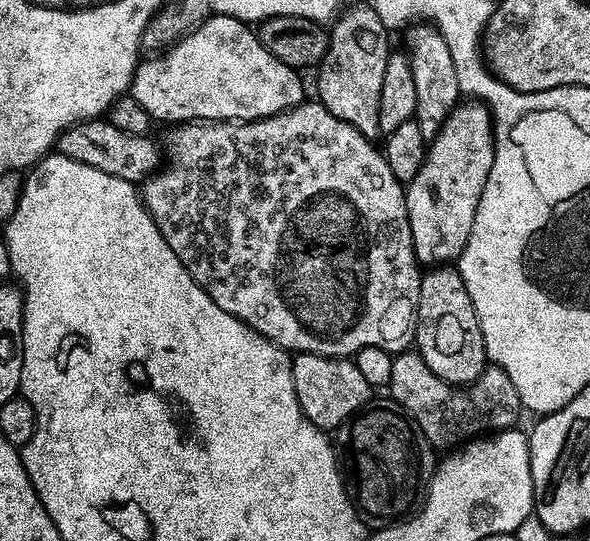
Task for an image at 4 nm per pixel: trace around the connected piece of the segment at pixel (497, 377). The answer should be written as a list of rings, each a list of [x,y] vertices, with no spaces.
[[[399,352],[391,362],[390,397],[407,411],[436,451],[447,452],[480,436],[512,429],[521,415],[517,388],[500,366],[491,364],[471,385],[452,388],[425,364],[418,352]]]

